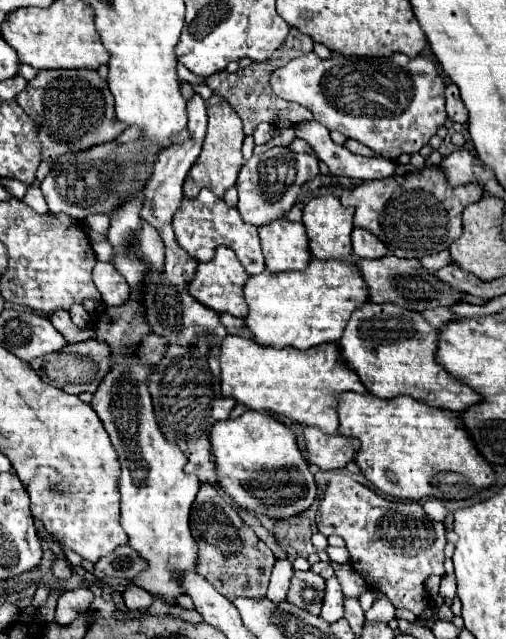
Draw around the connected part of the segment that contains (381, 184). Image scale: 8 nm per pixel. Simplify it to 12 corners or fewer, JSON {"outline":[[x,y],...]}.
{"outline":[[439,166],[343,192],[397,258],[447,250],[481,184]]}

